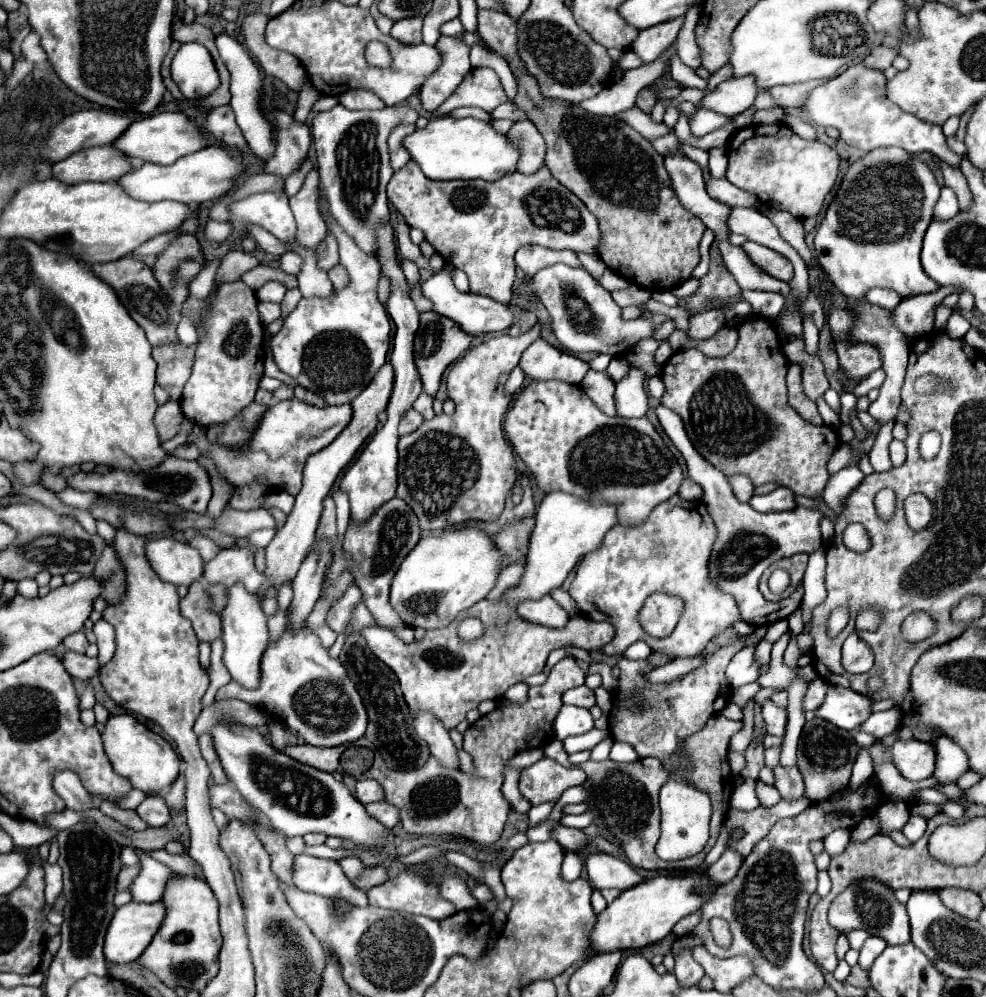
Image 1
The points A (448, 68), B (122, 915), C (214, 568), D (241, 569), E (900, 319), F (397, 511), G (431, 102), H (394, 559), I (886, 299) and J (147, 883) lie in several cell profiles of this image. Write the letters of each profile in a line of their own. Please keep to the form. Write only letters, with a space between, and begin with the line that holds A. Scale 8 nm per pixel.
A G
B
C D
E
F H
I
J

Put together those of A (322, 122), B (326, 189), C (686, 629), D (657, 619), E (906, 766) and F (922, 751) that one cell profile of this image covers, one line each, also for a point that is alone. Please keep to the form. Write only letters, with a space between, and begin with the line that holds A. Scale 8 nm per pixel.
A B
C
D
E F

